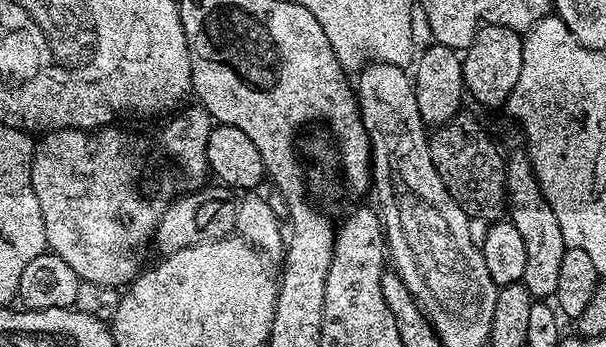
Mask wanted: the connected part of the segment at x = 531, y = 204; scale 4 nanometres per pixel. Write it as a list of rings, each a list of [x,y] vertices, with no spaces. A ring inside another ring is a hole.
[[[519,151],[506,157],[506,199],[508,219],[516,231],[520,231],[520,239],[524,239],[524,275],[521,284],[530,292],[531,298],[553,298],[556,283],[560,280],[560,262],[567,247],[564,235],[560,235],[560,223],[556,223],[556,211],[552,211],[548,199],[544,199],[544,191],[534,174],[534,164],[525,152]]]

